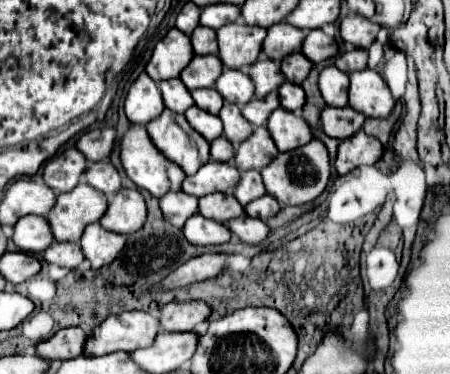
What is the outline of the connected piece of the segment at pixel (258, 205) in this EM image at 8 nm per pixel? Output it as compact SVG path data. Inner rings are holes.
M266 194L266 196L254 200L254 202L250 202L250 204L246 206L246 214L248 214L248 216L260 218L260 220L264 220L264 222L266 222L268 218L276 216L280 210L282 210L282 206L280 206L278 200L274 200L274 196L270 196L270 194Z

